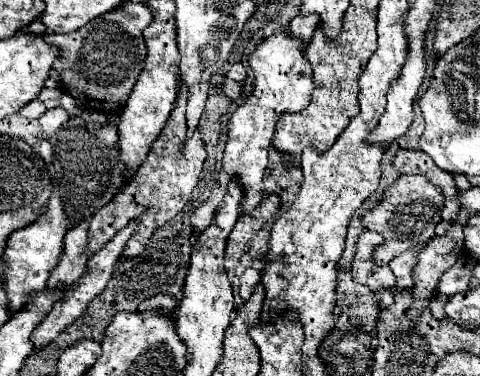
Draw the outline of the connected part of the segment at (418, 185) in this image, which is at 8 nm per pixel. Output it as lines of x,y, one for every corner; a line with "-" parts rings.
420,176
398,178
382,196
382,200
362,216
362,224
370,230
376,230
384,236
384,244
374,250
374,264
388,266
392,256
400,256
412,248
412,244
428,242
434,236
434,226
440,222
440,208
442,208
442,194
436,186
426,184

